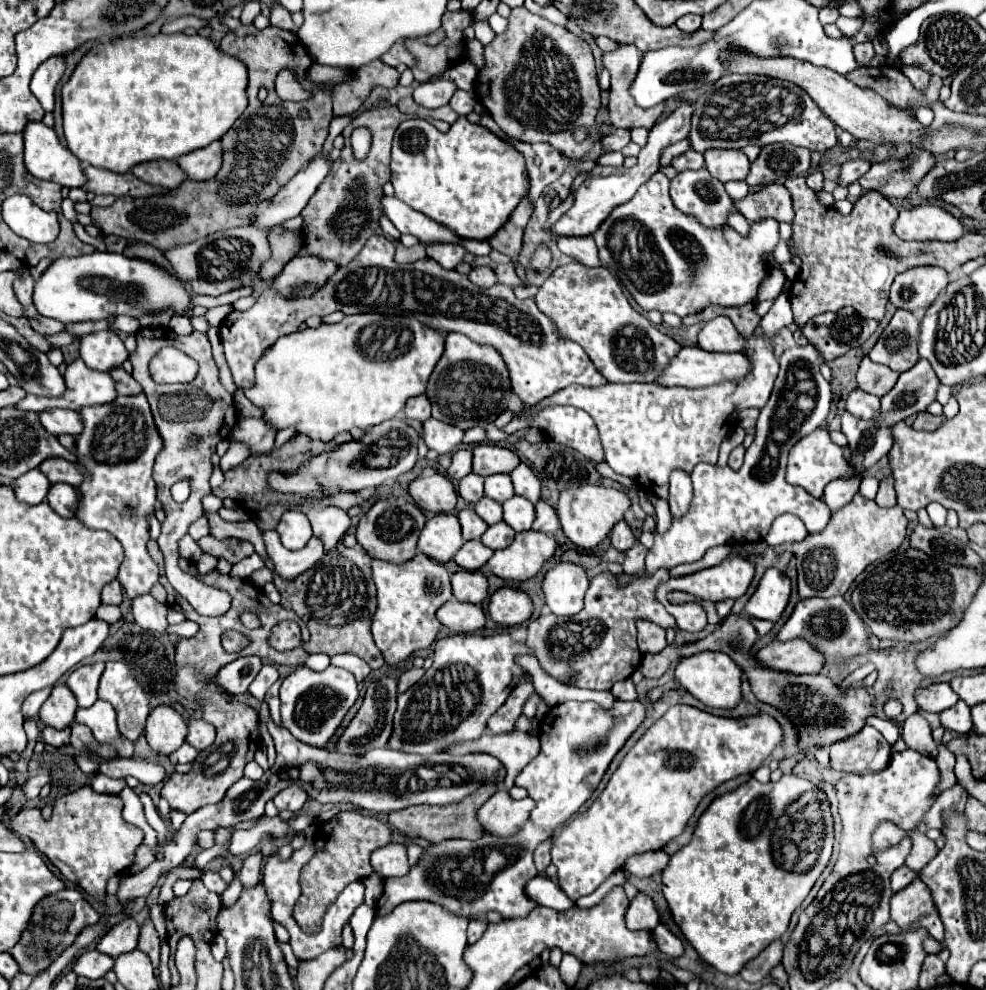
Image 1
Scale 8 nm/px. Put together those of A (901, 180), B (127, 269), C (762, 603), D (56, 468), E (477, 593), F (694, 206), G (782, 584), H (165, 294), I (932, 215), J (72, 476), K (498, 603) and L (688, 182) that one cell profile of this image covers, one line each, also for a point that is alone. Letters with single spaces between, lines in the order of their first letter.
A
B H
C G
D J
E
F L
I
K

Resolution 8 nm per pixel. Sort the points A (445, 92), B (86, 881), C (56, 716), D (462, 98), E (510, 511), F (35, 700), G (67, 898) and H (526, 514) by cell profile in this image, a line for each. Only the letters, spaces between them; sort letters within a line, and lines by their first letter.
A
B
C
D
E H
F
G

